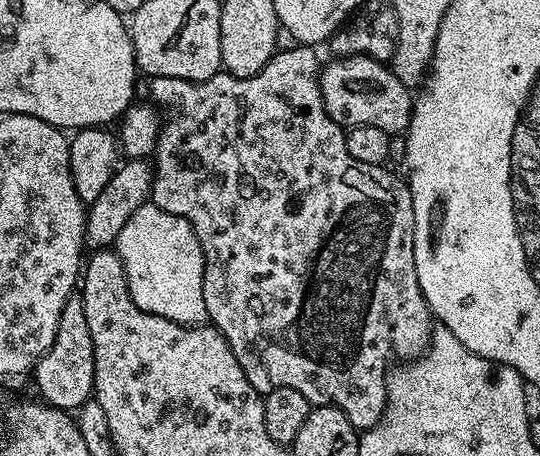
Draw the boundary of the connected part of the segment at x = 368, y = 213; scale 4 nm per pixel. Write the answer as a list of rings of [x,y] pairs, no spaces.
[[[300,45],[287,51],[277,50],[268,65],[252,77],[236,77],[219,73],[203,83],[184,81],[176,77],[153,77],[149,80],[150,95],[159,108],[170,107],[152,156],[153,179],[150,199],[157,207],[184,217],[192,225],[206,258],[204,269],[204,305],[207,320],[228,341],[236,361],[244,369],[244,377],[265,396],[272,389],[297,389],[304,393],[314,407],[335,407],[352,421],[352,425],[365,429],[376,425],[386,408],[386,377],[390,359],[417,361],[430,347],[430,334],[436,326],[430,306],[426,304],[420,281],[416,277],[414,260],[414,206],[405,178],[397,179],[385,166],[364,165],[348,153],[346,131],[332,121],[324,109],[318,76],[320,62],[313,46]]]

